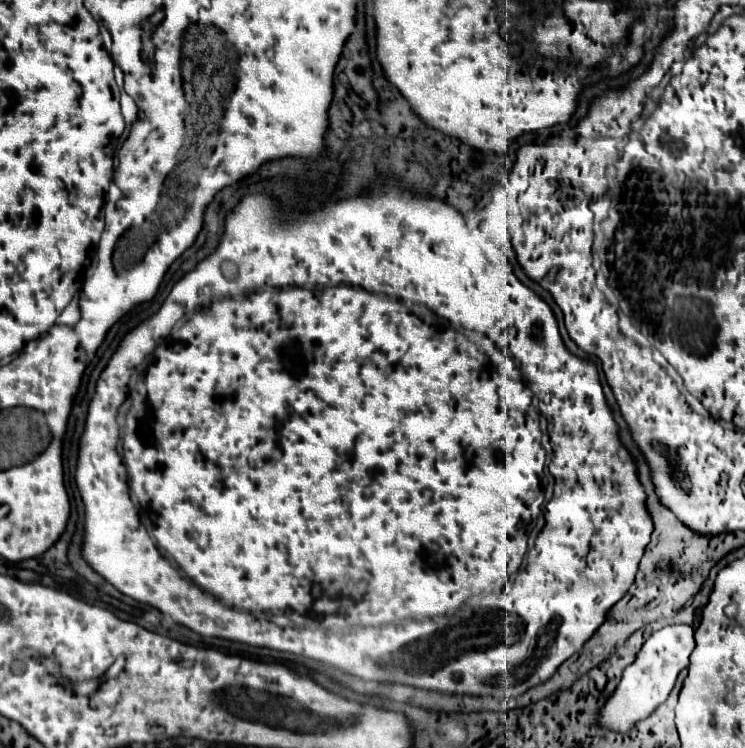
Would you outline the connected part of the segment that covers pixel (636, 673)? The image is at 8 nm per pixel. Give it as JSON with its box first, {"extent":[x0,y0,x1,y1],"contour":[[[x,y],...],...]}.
{"extent":[600,626,694,732],"contour":[[[666,626],[654,632],[642,650],[636,656],[636,662],[624,670],[620,686],[614,694],[606,700],[600,712],[600,726],[614,730],[614,732],[628,732],[632,726],[644,718],[648,718],[670,694],[674,688],[676,676],[680,670],[688,666],[688,658],[694,650],[694,636],[690,626]]]}

